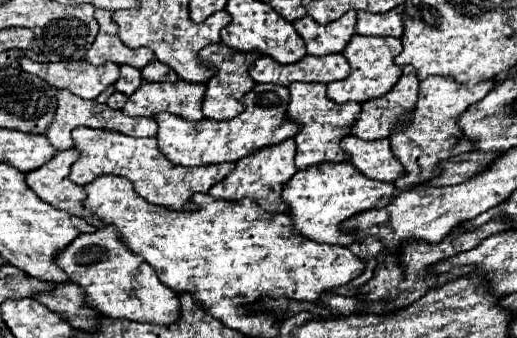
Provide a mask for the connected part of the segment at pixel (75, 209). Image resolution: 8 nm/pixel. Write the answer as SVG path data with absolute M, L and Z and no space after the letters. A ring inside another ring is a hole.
M75 148L59 152L55 158L51 158L47 162L47 166L41 166L41 168L29 172L25 176L27 184L47 204L51 204L59 210L67 210L69 214L81 216L89 224L93 224L97 228L103 228L105 222L101 218L97 218L93 212L85 210L85 206L83 206L83 202L87 198L87 192L81 186L77 186L69 180L71 166L77 158L79 158L79 152Z

